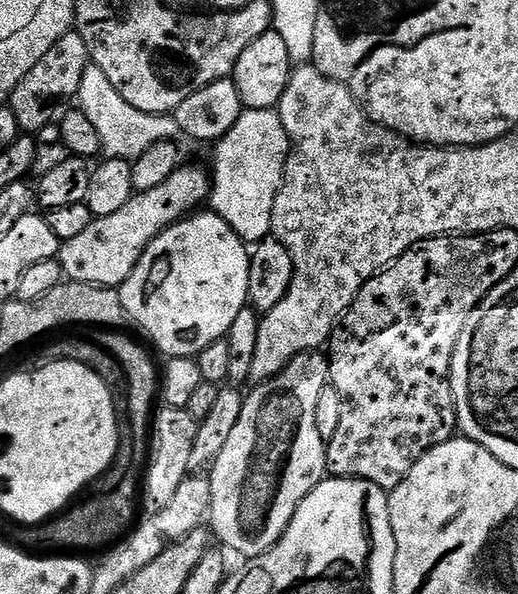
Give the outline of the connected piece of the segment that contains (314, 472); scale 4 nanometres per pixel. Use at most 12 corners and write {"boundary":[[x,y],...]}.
{"boundary":[[328,358],[244,396],[207,475],[212,534],[270,551],[326,478]]}

